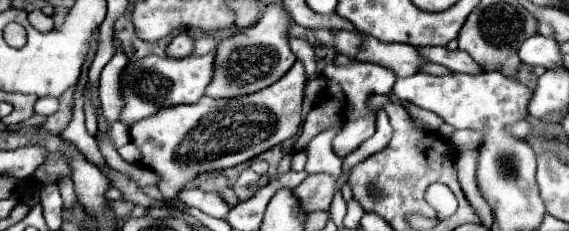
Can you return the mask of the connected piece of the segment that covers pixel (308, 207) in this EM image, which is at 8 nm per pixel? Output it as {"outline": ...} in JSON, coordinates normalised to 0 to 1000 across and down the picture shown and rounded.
{"outline":[[[617,732],[599,740],[596,766],[585,766],[578,749],[543,758],[515,818],[515,835],[518,835],[518,853],[525,853],[525,887],[533,887],[536,922],[568,913],[568,905],[578,905],[589,827],[596,810],[603,810],[603,792],[613,775],[613,758],[617,758]]]}

